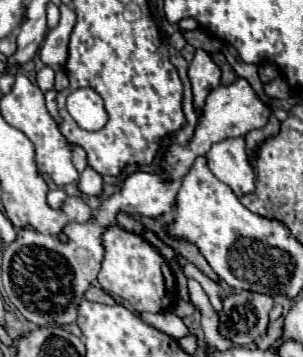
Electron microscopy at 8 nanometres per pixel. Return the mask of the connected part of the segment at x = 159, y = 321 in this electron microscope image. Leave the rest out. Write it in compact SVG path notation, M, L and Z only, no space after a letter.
M142 313L140 317L146 323L150 323L152 327L156 327L162 333L170 335L172 339L182 339L182 337L190 335L190 331L184 325L184 321L178 315L174 315L174 313Z

